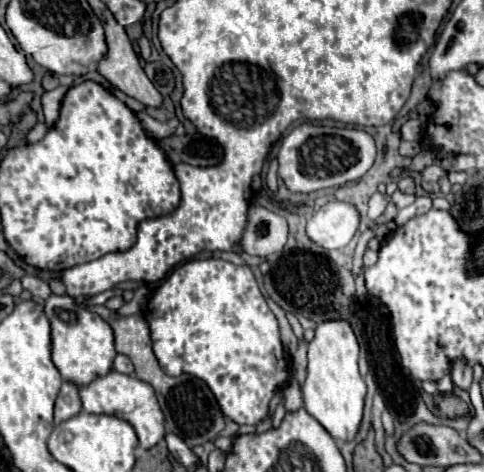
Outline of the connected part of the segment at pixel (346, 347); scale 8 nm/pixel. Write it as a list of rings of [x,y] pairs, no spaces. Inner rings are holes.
[[[344,319],[322,321],[314,329],[314,339],[308,343],[308,375],[302,385],[304,409],[340,441],[354,439],[362,421],[366,383],[358,371],[358,339]]]

